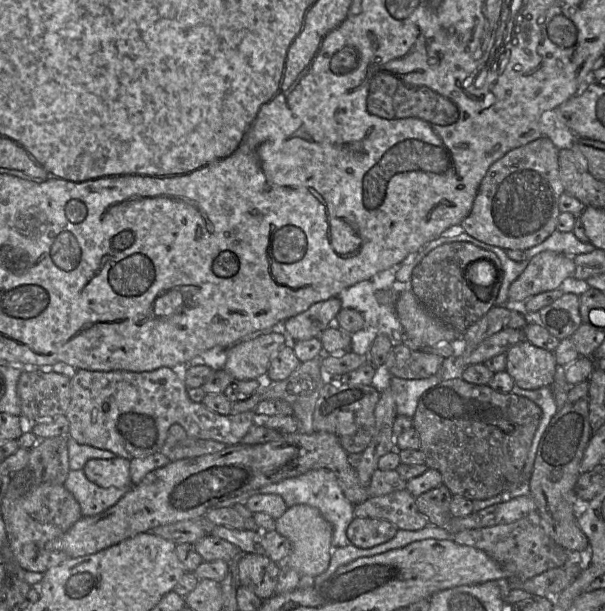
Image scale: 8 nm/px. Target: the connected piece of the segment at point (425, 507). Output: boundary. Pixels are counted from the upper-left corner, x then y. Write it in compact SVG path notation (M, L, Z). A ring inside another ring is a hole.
M440 485L415 498L419 512L426 517L429 524L444 527L452 519L450 513L450 503L452 493L444 486Z

